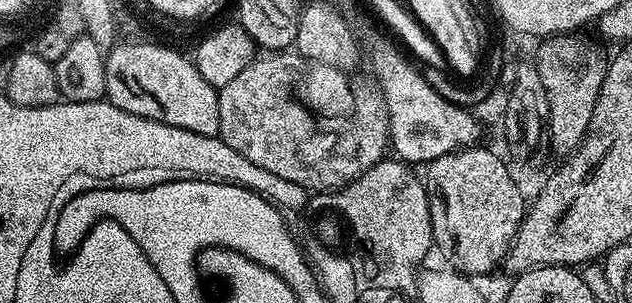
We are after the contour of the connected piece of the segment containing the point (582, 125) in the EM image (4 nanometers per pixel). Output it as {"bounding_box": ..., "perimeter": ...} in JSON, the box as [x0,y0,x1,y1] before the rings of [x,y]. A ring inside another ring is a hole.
{"bounding_box":[535,32,609,156],"perimeter":[[[580,32],[553,34],[543,39],[540,59],[535,59],[536,71],[542,76],[548,101],[548,141],[551,149],[571,156],[580,149],[582,140],[592,127],[594,104],[608,71],[609,59]]]}

